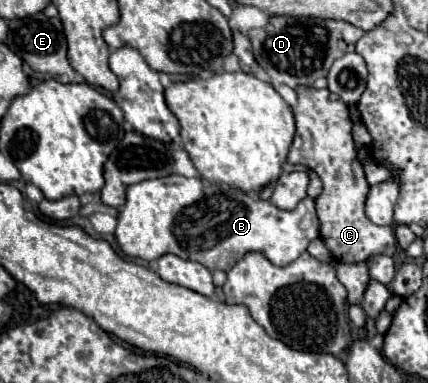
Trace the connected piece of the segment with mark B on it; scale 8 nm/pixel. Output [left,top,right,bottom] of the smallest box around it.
[116,174,320,272]

